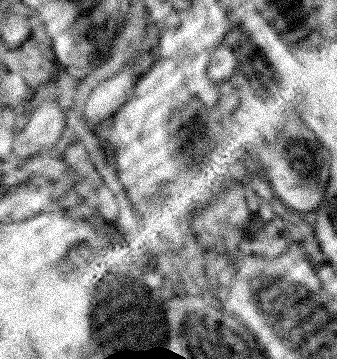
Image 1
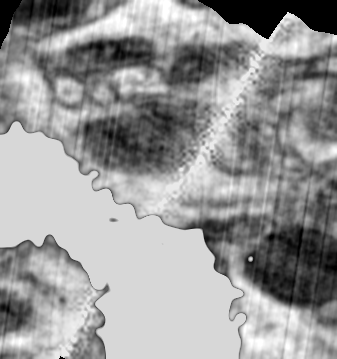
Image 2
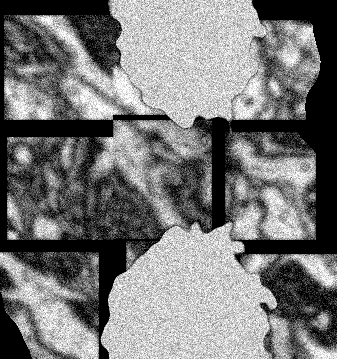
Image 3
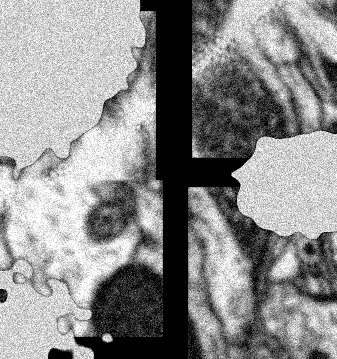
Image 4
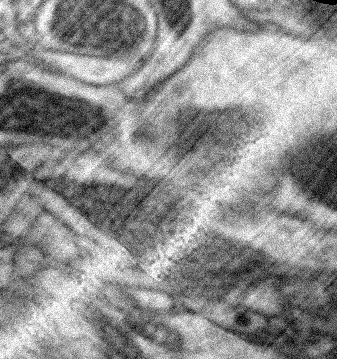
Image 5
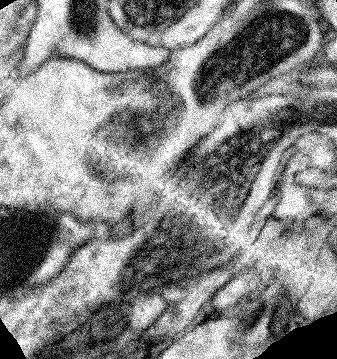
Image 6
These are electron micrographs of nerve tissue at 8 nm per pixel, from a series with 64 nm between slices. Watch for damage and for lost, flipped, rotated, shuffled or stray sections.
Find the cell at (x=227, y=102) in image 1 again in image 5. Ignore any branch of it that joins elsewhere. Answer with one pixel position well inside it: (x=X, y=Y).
(x=56, y=242)

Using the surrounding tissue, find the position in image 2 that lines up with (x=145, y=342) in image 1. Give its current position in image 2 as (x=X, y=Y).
(x=321, y=258)

